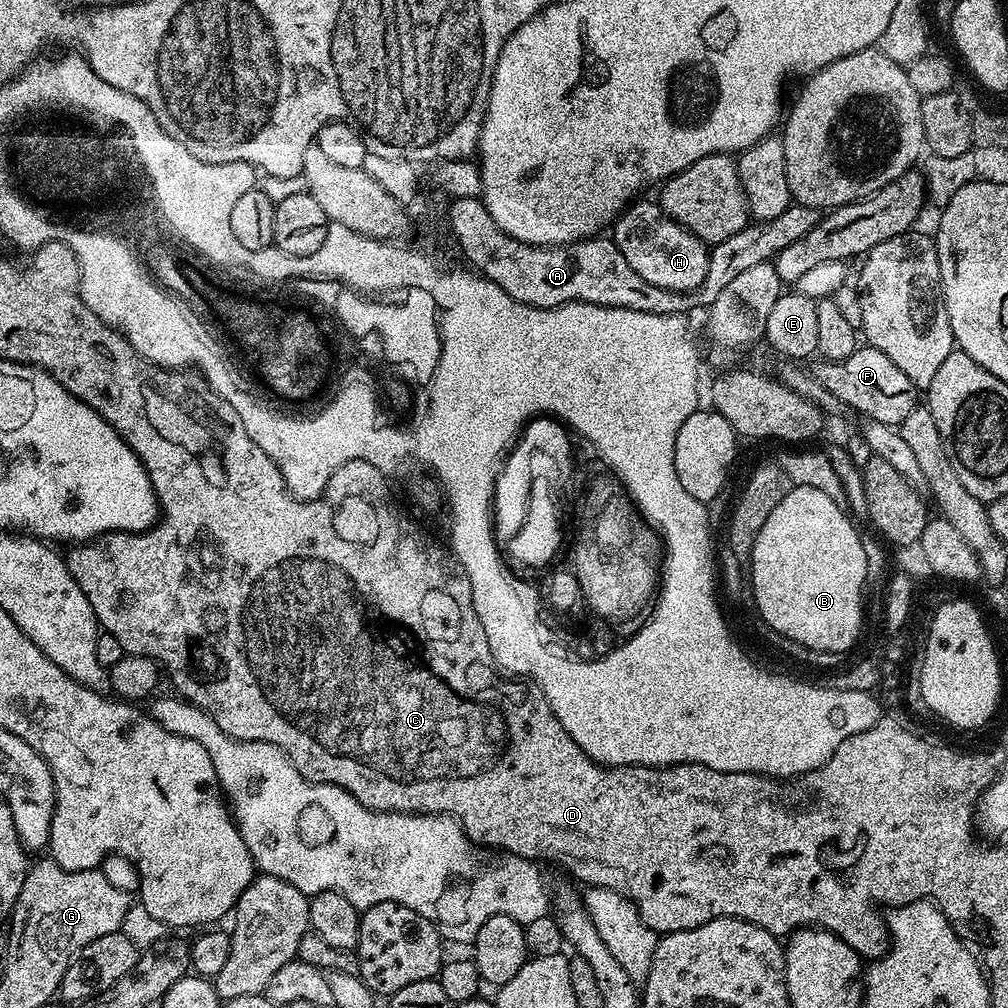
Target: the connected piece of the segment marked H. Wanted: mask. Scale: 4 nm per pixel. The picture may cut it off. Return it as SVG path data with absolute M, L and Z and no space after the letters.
M636 202L622 212L615 221L614 239L622 250L630 267L646 278L654 286L662 286L662 290L689 292L694 290L706 278L708 269L709 245L699 240L689 228L683 228L668 217L659 203L640 204Z

